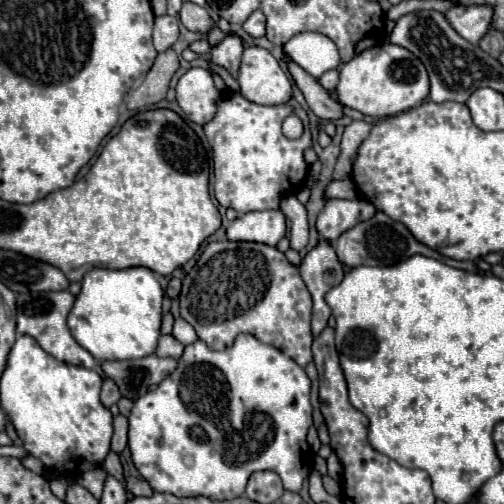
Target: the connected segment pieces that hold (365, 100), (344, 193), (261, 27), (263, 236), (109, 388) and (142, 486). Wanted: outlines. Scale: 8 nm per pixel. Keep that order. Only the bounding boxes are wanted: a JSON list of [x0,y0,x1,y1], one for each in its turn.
[[336,42,430,118],[324,180,354,200],[244,10,266,38],[226,210,286,246],[100,380,120,408],[126,476,152,496]]

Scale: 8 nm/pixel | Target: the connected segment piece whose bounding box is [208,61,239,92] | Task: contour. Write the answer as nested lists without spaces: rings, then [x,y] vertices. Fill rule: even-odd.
[[[212,61],[208,62],[210,68],[213,69],[225,82],[227,88],[232,89],[230,91],[238,92],[239,91],[239,84],[235,78],[232,78],[231,74],[221,66],[214,64]]]

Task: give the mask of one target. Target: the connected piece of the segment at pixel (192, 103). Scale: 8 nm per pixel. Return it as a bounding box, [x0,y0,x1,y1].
[176,68,222,124]

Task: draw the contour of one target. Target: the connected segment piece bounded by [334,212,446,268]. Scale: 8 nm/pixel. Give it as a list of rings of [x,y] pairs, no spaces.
[[[378,212],[372,220],[368,222],[360,222],[358,226],[346,230],[336,242],[334,242],[334,250],[338,254],[338,260],[350,268],[354,266],[392,266],[392,264],[398,264],[414,254],[422,254],[422,256],[430,256],[430,258],[436,258],[436,260],[446,260],[444,256],[440,256],[436,250],[420,244],[404,224],[400,222],[394,222],[392,218],[388,218],[386,214]]]

